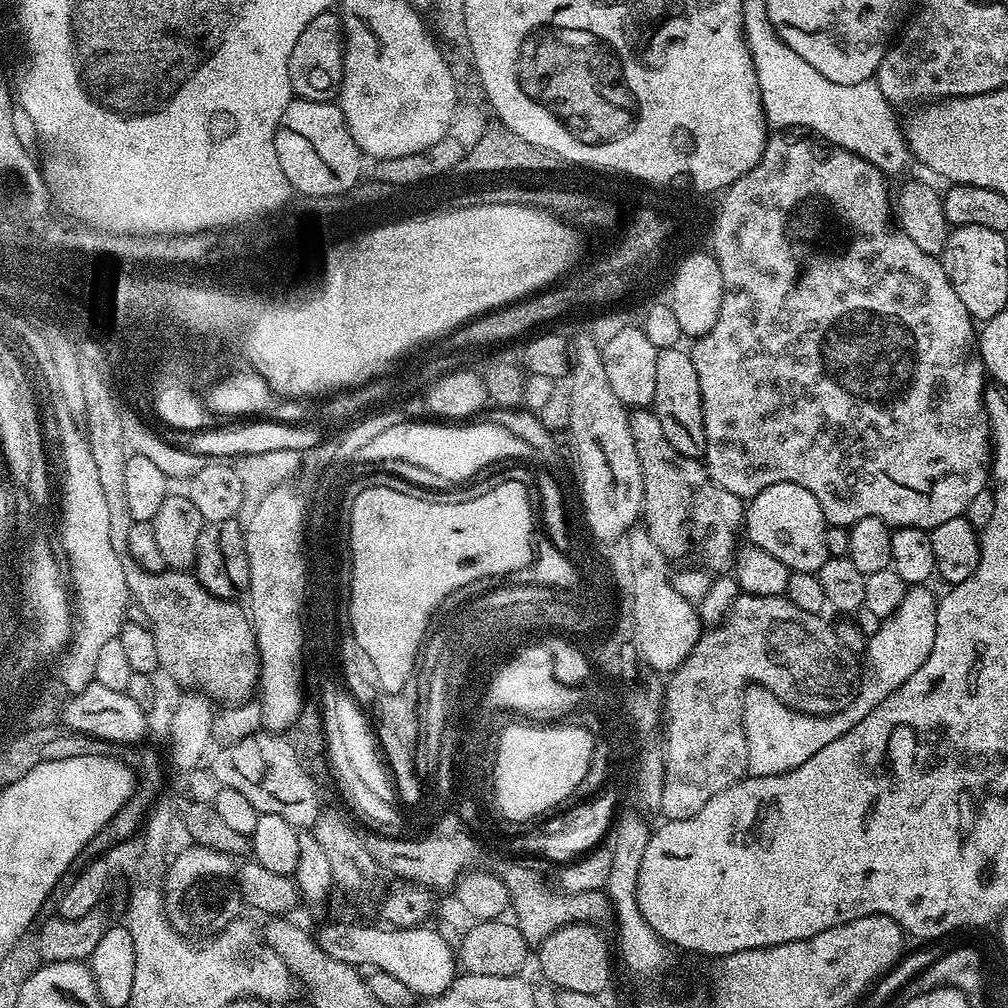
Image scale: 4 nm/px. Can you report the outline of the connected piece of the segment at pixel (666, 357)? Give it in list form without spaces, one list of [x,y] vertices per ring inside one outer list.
[[[683,347],[662,348],[657,351],[658,375],[654,378],[654,398],[650,408],[655,412],[658,422],[662,422],[662,430],[666,433],[666,442],[678,450],[686,458],[700,460],[706,450],[706,426],[702,414],[702,390],[698,386],[698,370],[694,370],[694,362]]]

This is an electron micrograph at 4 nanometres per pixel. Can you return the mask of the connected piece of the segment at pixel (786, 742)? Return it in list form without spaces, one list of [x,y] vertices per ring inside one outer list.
[[[753,684],[744,694],[744,719],[746,750],[748,751],[748,772],[754,776],[777,776],[794,770],[806,762],[813,754],[818,754],[822,746],[830,746],[846,734],[849,725],[828,724],[827,715],[809,715],[798,712],[782,703],[762,684]]]

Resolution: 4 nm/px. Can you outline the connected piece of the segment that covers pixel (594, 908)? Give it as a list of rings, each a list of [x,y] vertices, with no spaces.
[[[512,868],[502,876],[504,885],[508,887],[511,907],[516,908],[514,923],[526,938],[530,946],[539,946],[554,930],[567,924],[594,924],[609,919],[610,905],[603,891],[586,894],[570,894],[560,891],[559,887],[547,884],[540,876],[535,876],[528,868]]]

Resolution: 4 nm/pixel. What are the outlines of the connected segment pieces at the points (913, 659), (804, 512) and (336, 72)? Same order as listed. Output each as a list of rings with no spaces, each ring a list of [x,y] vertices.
[[[928,586],[913,587],[905,596],[901,608],[894,610],[894,614],[883,617],[876,633],[867,637],[868,670],[866,666],[866,671],[859,680],[859,691],[862,693],[862,698],[864,694],[864,705],[862,706],[864,712],[874,710],[878,702],[890,698],[890,694],[901,688],[906,678],[911,678],[921,668],[922,662],[930,658],[930,650],[934,650],[934,638],[936,637],[936,606],[938,603],[937,593],[932,593],[930,589],[931,587]]]
[[[779,484],[762,490],[762,494],[747,501],[743,531],[755,547],[774,554],[792,572],[815,572],[829,558],[826,550],[826,530],[829,525],[818,506],[818,498],[797,484]]]
[[[332,10],[318,14],[318,18],[314,18],[310,26],[302,30],[302,34],[298,34],[298,42],[294,42],[294,50],[290,50],[288,73],[293,93],[301,100],[335,101],[344,77],[345,47],[341,17]]]

